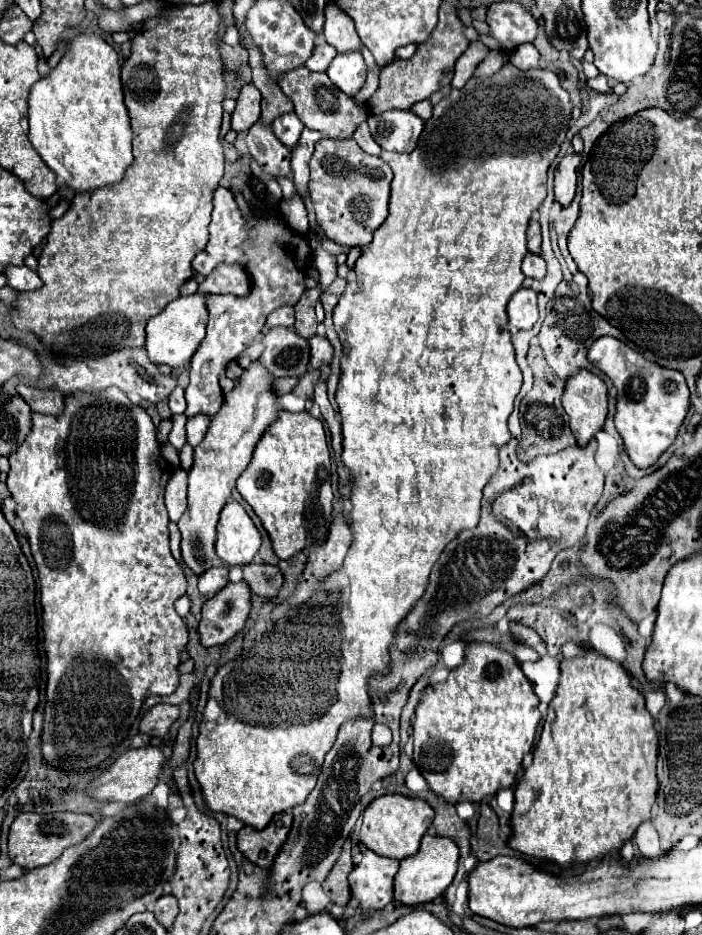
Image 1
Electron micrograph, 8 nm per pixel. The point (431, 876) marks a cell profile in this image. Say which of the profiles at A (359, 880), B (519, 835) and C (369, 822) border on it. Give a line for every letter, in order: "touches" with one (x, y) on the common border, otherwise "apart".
A: touches (393, 882)
B: apart
C: touches (417, 849)

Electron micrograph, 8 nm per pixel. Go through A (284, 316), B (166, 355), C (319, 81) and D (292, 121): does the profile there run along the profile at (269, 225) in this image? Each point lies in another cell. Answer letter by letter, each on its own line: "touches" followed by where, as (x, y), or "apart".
A: touches (277, 308)
B: touches (204, 330)
C: apart
D: apart

